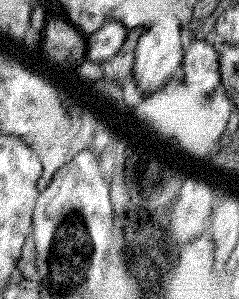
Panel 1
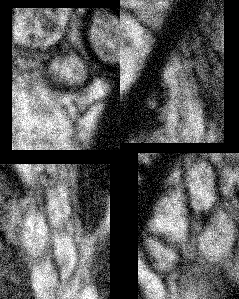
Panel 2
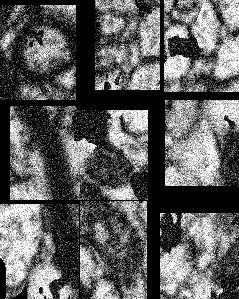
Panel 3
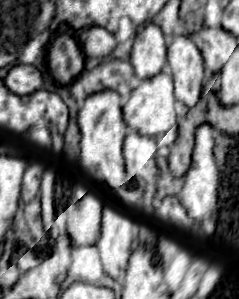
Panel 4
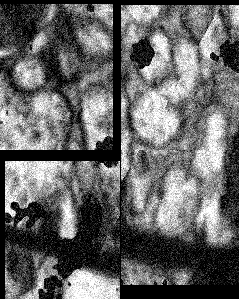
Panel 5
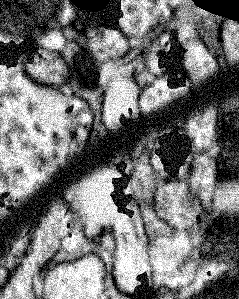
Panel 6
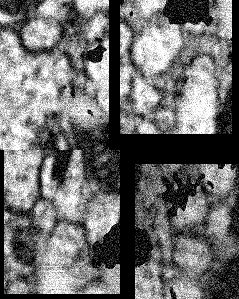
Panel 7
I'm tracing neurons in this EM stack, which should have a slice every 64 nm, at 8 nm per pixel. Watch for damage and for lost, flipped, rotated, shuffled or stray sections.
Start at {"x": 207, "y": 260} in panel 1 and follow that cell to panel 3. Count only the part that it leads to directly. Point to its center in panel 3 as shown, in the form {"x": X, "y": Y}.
{"x": 174, "y": 263}

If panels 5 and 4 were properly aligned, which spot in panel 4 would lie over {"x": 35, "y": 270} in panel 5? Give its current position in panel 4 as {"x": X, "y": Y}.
{"x": 52, "y": 239}

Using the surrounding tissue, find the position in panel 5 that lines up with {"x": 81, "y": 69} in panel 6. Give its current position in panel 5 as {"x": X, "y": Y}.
{"x": 61, "y": 62}

